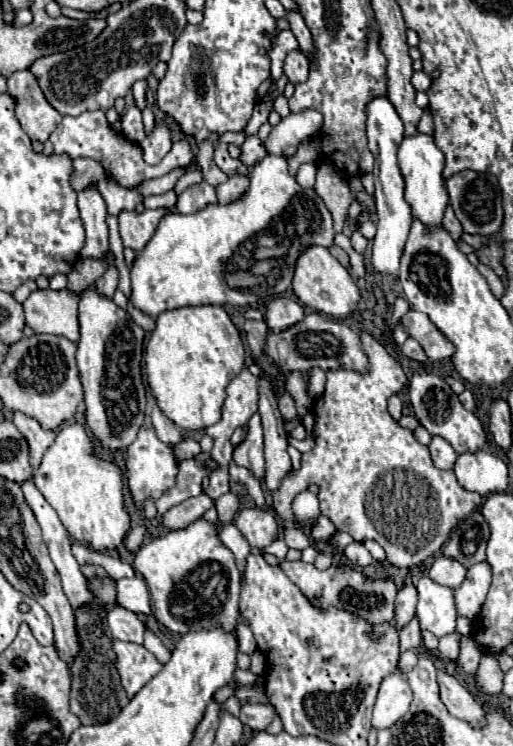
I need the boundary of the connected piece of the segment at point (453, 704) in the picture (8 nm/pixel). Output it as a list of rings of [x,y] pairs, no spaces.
[[[439,671],[437,681],[439,681],[439,689],[441,689],[441,701],[451,715],[471,723],[473,727],[483,727],[485,725],[485,709],[459,683],[457,677],[453,677],[445,671]]]

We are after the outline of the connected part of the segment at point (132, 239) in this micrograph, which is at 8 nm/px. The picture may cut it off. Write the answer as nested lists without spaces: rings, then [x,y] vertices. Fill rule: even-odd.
[[[145,209],[143,213],[121,211],[119,213],[119,233],[125,247],[135,249],[137,253],[147,245],[147,241],[157,231],[161,217],[165,217],[165,209]]]

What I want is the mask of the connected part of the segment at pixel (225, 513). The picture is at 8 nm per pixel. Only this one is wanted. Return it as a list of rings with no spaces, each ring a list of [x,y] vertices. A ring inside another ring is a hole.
[[[225,493],[217,499],[215,503],[215,509],[217,509],[217,515],[219,515],[219,523],[221,525],[227,525],[233,521],[237,509],[239,509],[239,499],[235,493]]]

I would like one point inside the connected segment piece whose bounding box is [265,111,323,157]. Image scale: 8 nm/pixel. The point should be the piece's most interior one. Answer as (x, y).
(284, 138)

